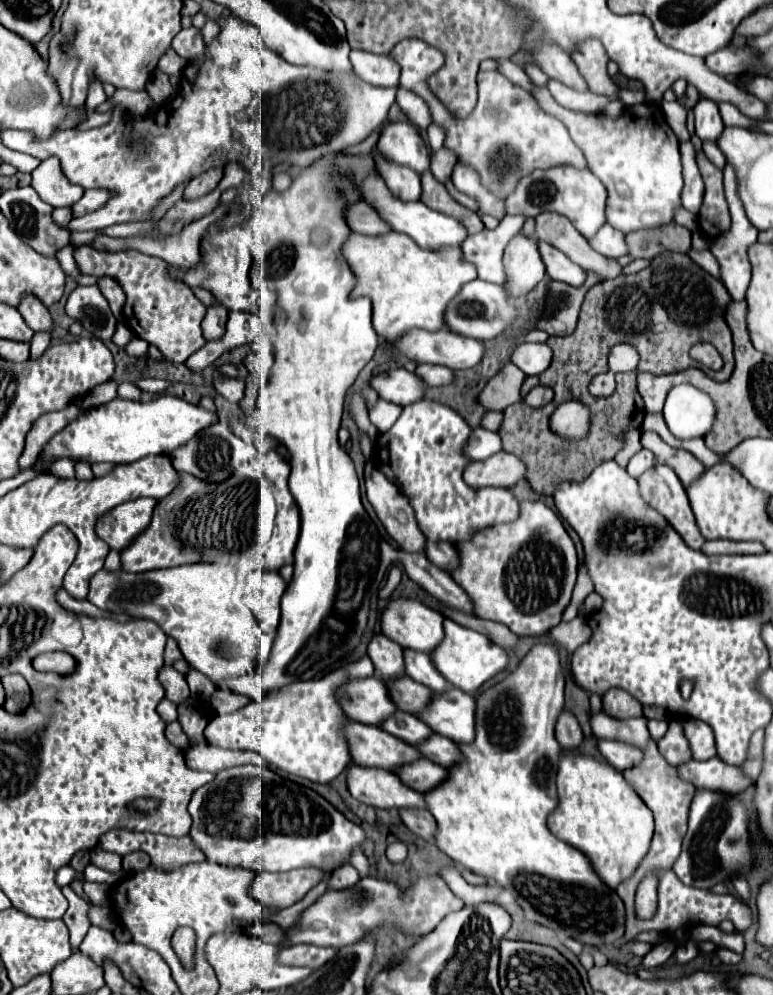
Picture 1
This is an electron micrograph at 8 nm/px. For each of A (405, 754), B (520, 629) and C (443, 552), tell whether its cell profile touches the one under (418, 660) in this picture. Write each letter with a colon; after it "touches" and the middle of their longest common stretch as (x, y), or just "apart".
A: apart
B: apart
C: apart

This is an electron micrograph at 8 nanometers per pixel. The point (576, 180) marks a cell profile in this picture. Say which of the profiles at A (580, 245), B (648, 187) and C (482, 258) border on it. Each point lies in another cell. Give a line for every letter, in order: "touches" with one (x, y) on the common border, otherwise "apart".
A: touches (567, 218)
B: touches (605, 190)
C: touches (516, 214)

